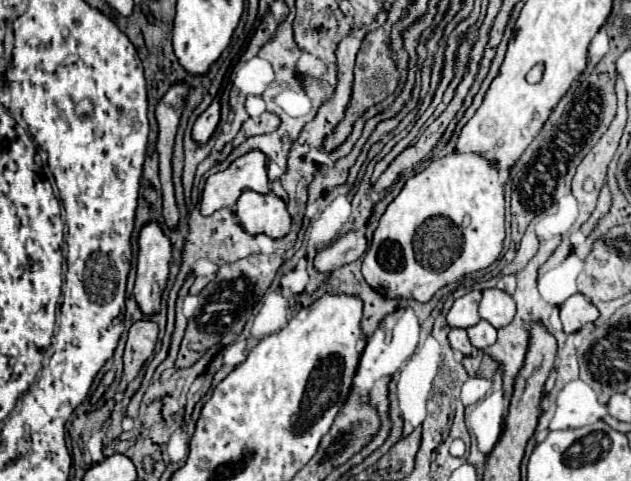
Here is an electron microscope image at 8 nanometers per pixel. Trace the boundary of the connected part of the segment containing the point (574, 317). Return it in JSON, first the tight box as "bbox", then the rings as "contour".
{"bbox":[559,294,599,332],"contour":[[[573,294],[569,296],[561,306],[559,306],[563,330],[575,332],[587,322],[595,322],[599,318],[599,310],[583,296],[583,294]]]}

